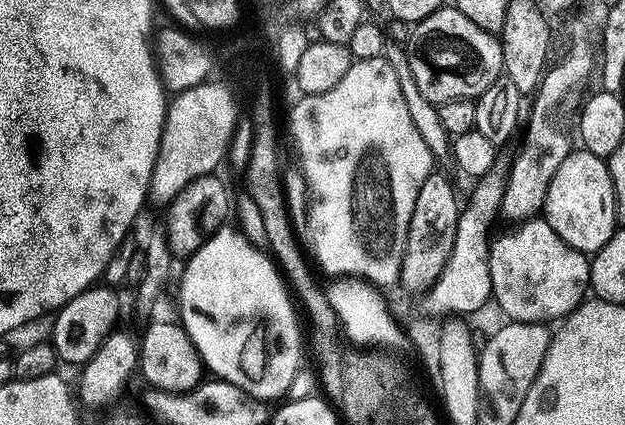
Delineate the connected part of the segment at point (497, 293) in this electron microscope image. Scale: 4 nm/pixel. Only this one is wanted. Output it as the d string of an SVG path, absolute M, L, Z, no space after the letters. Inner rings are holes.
M544 217L531 218L514 230L514 234L498 242L496 239L489 248L492 301L497 301L504 317L514 322L550 324L556 318L568 318L576 306L586 301L590 259L568 246Z

